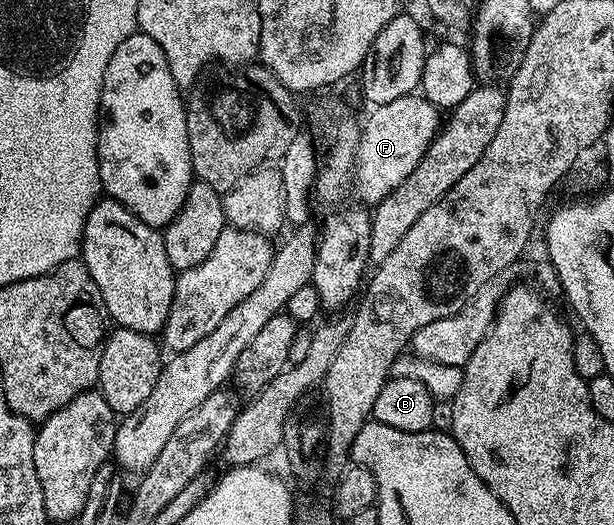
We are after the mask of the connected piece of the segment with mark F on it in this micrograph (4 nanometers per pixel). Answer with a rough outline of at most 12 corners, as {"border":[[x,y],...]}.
{"border":[[421,94],[362,121],[353,188],[381,203],[421,162],[441,112]]}

